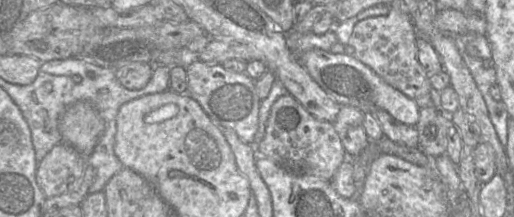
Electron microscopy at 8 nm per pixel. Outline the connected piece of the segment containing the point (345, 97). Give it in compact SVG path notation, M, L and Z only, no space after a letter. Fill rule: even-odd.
M320 49L303 52L299 60L312 79L340 106L348 105L362 113L388 112L402 124L415 126L419 119L420 107L417 102L387 84L372 69L349 54L333 54Z

